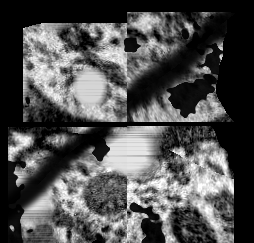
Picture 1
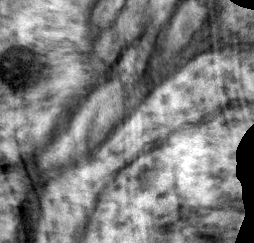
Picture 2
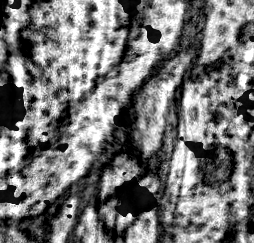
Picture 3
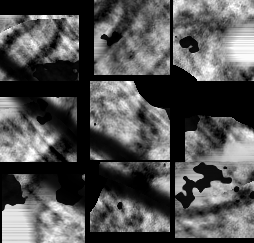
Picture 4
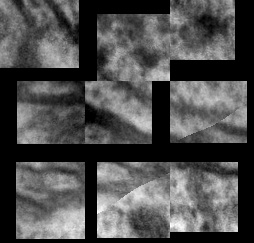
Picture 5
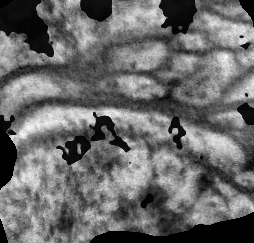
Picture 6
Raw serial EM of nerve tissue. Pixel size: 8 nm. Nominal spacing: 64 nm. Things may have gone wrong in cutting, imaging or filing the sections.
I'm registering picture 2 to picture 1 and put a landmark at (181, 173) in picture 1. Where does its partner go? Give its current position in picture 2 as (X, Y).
(10, 170)

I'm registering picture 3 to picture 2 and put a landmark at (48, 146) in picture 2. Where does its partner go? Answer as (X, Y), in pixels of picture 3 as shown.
(174, 91)

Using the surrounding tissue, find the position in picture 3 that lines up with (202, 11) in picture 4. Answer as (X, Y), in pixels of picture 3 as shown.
(2, 208)

